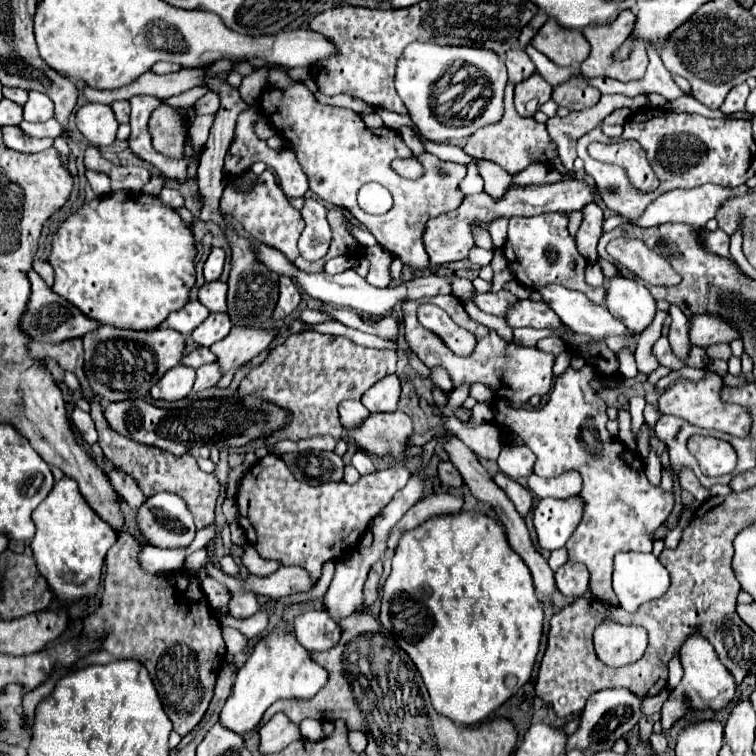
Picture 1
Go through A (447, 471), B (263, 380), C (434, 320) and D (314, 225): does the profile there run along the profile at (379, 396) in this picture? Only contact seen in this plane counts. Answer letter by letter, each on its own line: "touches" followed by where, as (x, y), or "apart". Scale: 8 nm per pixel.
A: apart
B: touches (376, 383)
C: apart
D: apart

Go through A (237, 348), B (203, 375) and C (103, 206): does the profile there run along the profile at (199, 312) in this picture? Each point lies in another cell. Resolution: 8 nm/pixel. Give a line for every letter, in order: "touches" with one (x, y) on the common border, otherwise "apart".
A: apart
B: apart
C: touches (174, 311)

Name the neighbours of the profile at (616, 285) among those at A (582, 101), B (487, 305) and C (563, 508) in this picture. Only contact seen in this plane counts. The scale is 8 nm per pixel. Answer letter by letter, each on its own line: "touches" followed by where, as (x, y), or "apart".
A: apart
B: apart
C: apart

